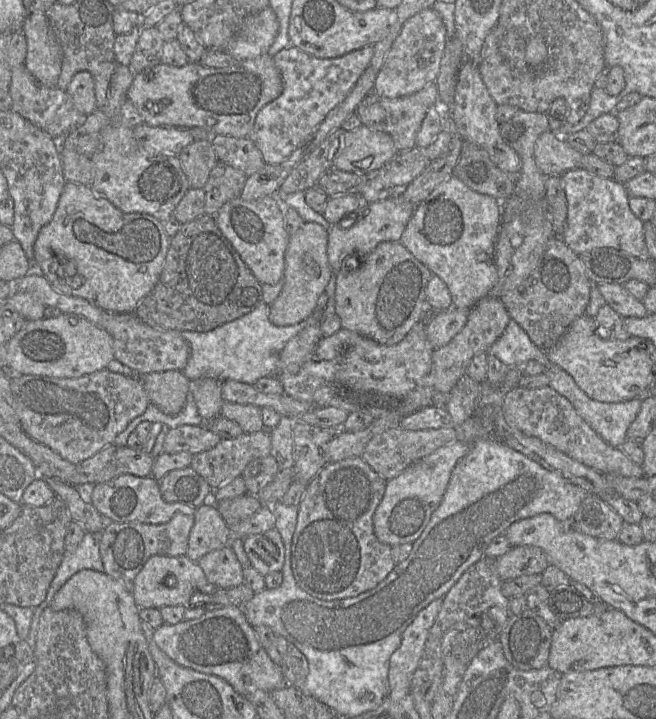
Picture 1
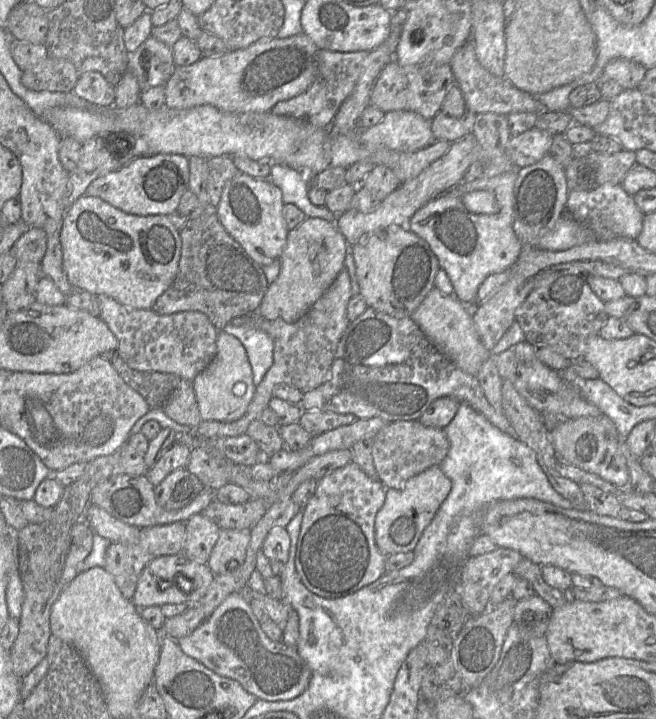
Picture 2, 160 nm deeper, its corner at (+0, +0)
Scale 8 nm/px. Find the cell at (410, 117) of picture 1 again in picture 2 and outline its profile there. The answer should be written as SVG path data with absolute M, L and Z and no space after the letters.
M392 60L383 68L374 84L370 105L384 113L410 111L431 120L441 111L446 93L454 83L454 75L450 64L421 63L404 66L396 60Z

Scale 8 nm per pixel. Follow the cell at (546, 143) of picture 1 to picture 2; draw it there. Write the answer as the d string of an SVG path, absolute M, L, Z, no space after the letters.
M534 127L512 137L507 145L507 154L515 168L525 168L550 154L552 141L552 134Z

